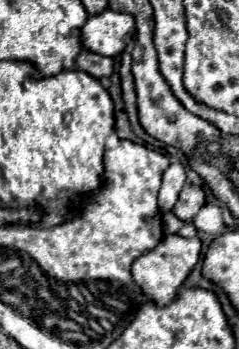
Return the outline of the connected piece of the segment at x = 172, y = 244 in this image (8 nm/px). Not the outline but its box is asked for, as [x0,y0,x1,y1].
[132,234,200,306]

